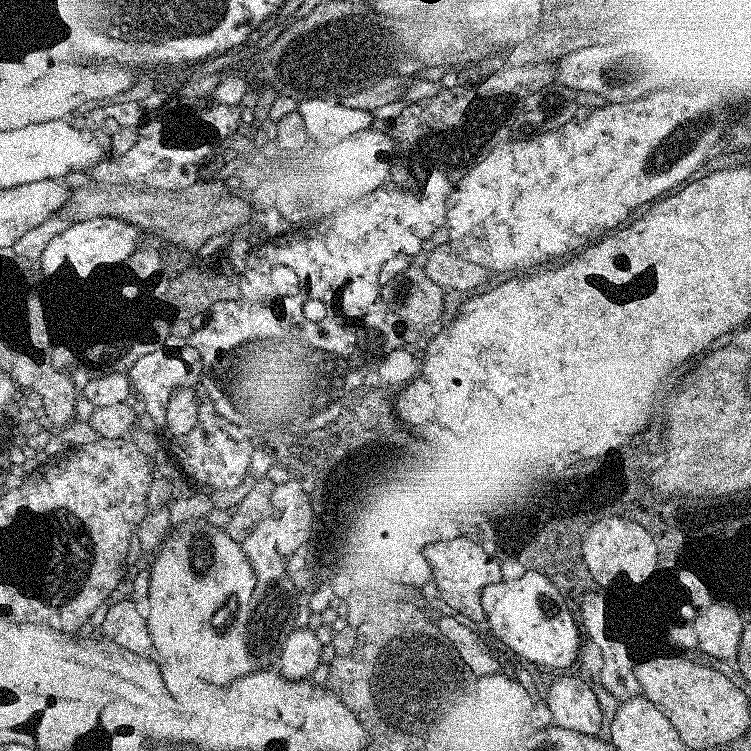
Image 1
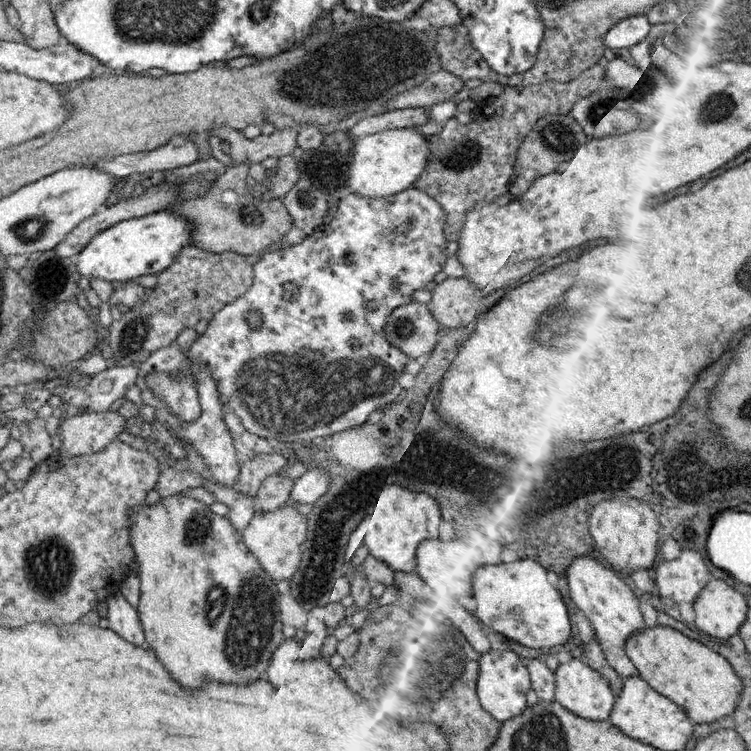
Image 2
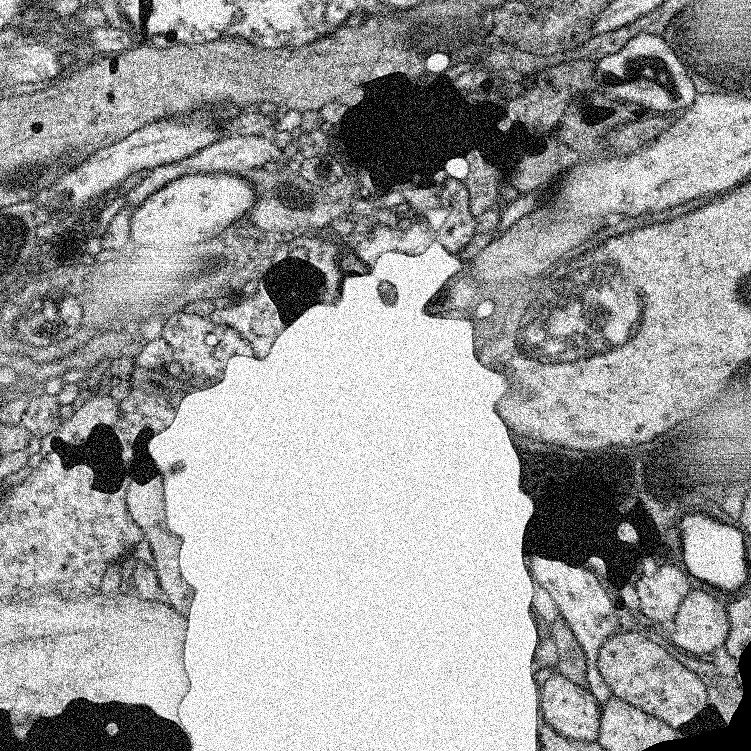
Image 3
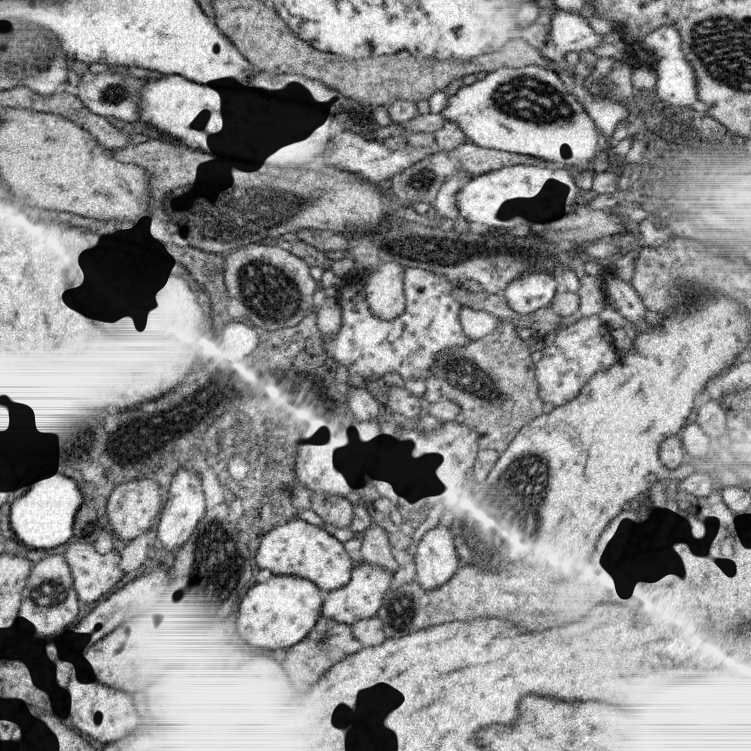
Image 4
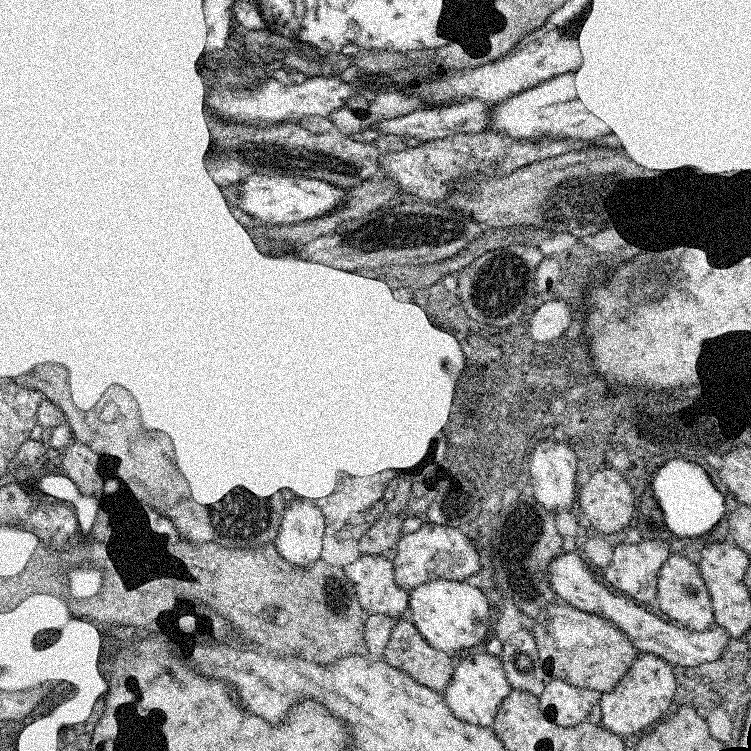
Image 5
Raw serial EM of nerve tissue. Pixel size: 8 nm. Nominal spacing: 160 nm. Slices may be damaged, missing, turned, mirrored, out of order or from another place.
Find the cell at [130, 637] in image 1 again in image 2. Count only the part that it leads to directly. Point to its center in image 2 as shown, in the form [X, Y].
[123, 616]

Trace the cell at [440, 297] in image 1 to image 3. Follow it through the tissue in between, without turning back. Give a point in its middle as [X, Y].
[448, 291]

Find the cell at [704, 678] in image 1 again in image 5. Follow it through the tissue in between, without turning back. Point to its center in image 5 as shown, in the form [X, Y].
[574, 647]

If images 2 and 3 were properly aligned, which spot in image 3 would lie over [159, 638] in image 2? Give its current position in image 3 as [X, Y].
[173, 612]

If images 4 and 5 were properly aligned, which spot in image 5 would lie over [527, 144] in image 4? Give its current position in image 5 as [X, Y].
[231, 139]

